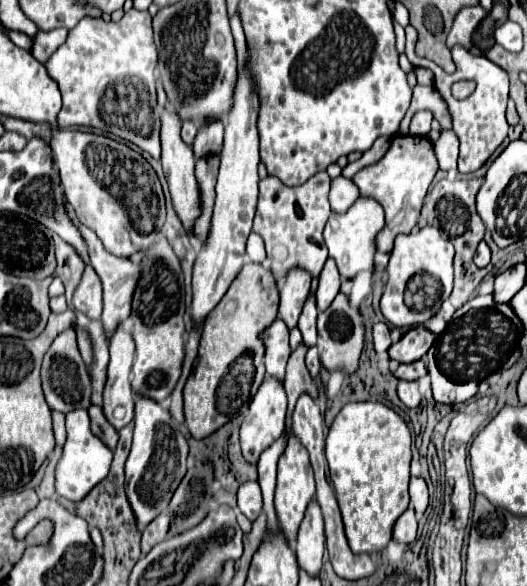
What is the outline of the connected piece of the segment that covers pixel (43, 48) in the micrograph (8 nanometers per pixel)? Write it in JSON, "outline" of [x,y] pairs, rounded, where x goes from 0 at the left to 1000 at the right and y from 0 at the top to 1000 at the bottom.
{"outline":[[[123,49],[78,53],[70,63],[63,63],[63,84],[59,84],[59,90],[66,94],[70,104],[85,108],[108,87],[108,80],[127,67],[127,60],[131,60],[131,53],[123,53]]]}

